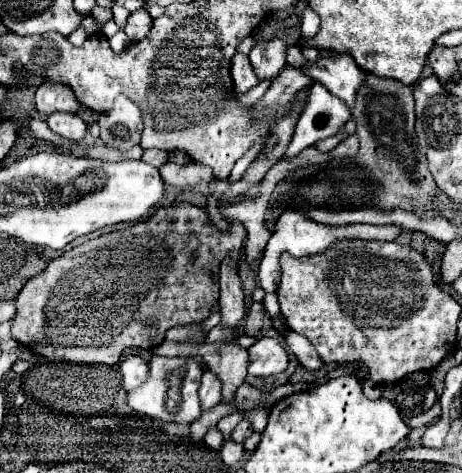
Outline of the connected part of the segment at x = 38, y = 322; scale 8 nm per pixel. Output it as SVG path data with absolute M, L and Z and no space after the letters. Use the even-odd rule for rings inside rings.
M173 203L133 227L73 247L61 257L51 259L45 271L31 277L19 291L15 299L17 313L13 317L11 337L47 359L69 363L113 365L129 347L157 347L167 329L201 323L213 313L219 301L219 285L213 279L213 269L223 261L235 267L239 261L239 249L247 235L239 221L229 223L231 231L225 233L211 223L205 209L189 203Z

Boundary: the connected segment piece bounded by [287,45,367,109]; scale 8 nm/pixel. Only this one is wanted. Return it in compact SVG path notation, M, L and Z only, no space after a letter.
M289 45L287 65L303 65L309 77L327 87L327 91L339 97L349 109L355 107L355 93L363 87L363 81L367 81L367 71L361 69L349 53L335 53L333 57L323 57L317 63L311 63L295 45Z

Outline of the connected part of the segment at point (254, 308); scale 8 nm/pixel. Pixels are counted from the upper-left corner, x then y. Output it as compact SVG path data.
M251 303L247 317L245 317L245 335L257 337L263 327L263 305L261 303Z

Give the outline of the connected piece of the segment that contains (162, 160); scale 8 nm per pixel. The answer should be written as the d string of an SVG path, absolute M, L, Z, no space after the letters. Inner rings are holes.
M149 149L149 151L143 153L143 161L159 169L159 167L163 167L169 161L169 153L165 153L161 149Z

